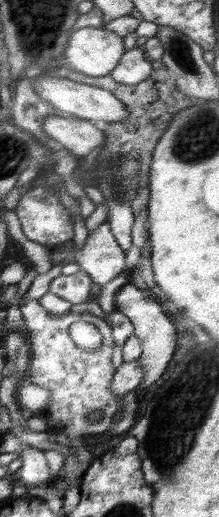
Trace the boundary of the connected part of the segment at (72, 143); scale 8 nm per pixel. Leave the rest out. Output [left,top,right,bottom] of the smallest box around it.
[42,115,106,156]

